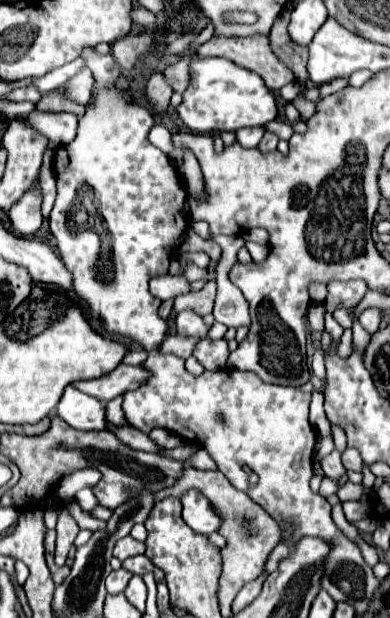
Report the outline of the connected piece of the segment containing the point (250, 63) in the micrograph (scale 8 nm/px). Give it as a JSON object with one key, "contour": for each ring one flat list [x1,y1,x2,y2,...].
{"contour":[[267,36,249,38,211,38,195,52,197,58,225,58,241,68,257,72,269,90,279,90,295,82,293,72,271,52]]}

